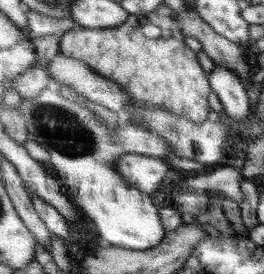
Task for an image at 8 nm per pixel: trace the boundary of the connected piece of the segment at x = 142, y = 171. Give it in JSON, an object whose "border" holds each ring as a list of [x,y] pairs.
{"border":[[[139,154],[121,156],[117,167],[119,167],[119,173],[127,178],[136,190],[149,195],[157,191],[157,184],[161,184],[167,172],[165,161],[161,162],[157,158]]]}

